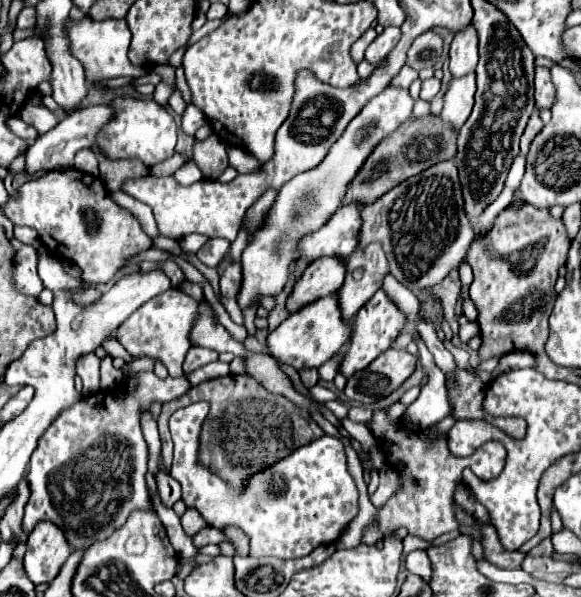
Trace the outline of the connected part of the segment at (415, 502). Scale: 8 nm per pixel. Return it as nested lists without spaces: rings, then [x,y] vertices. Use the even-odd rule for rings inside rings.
[[[388,408],[374,410],[372,420],[366,426],[380,440],[380,450],[384,452],[388,466],[392,466],[400,478],[398,492],[380,510],[376,510],[370,501],[367,484],[363,481],[362,466],[356,452],[349,445],[349,439],[343,437],[337,428],[318,411],[311,411],[310,414],[325,434],[338,438],[344,444],[348,471],[352,474],[359,492],[358,516],[352,520],[352,524],[348,524],[348,530],[340,536],[340,540],[336,540],[336,548],[356,548],[360,544],[362,530],[372,520],[378,520],[382,532],[406,528],[408,534],[420,536],[428,542],[434,542],[438,536],[442,536],[446,532],[458,530],[460,524],[454,516],[454,490],[462,482],[462,470],[468,466],[468,460],[454,456],[448,450],[448,434],[446,432],[438,432],[432,428],[422,428],[418,432],[410,432],[400,420],[388,418]],[[400,434],[406,434],[406,436],[400,436]],[[406,438],[416,438],[418,442],[406,442]]]

